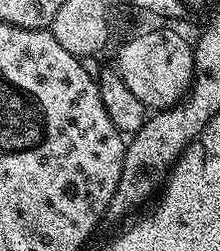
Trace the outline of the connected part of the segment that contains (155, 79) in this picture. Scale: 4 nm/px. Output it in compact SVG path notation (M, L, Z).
M148 29L132 37L116 53L116 74L149 110L159 111L176 105L192 86L194 45L176 29Z

